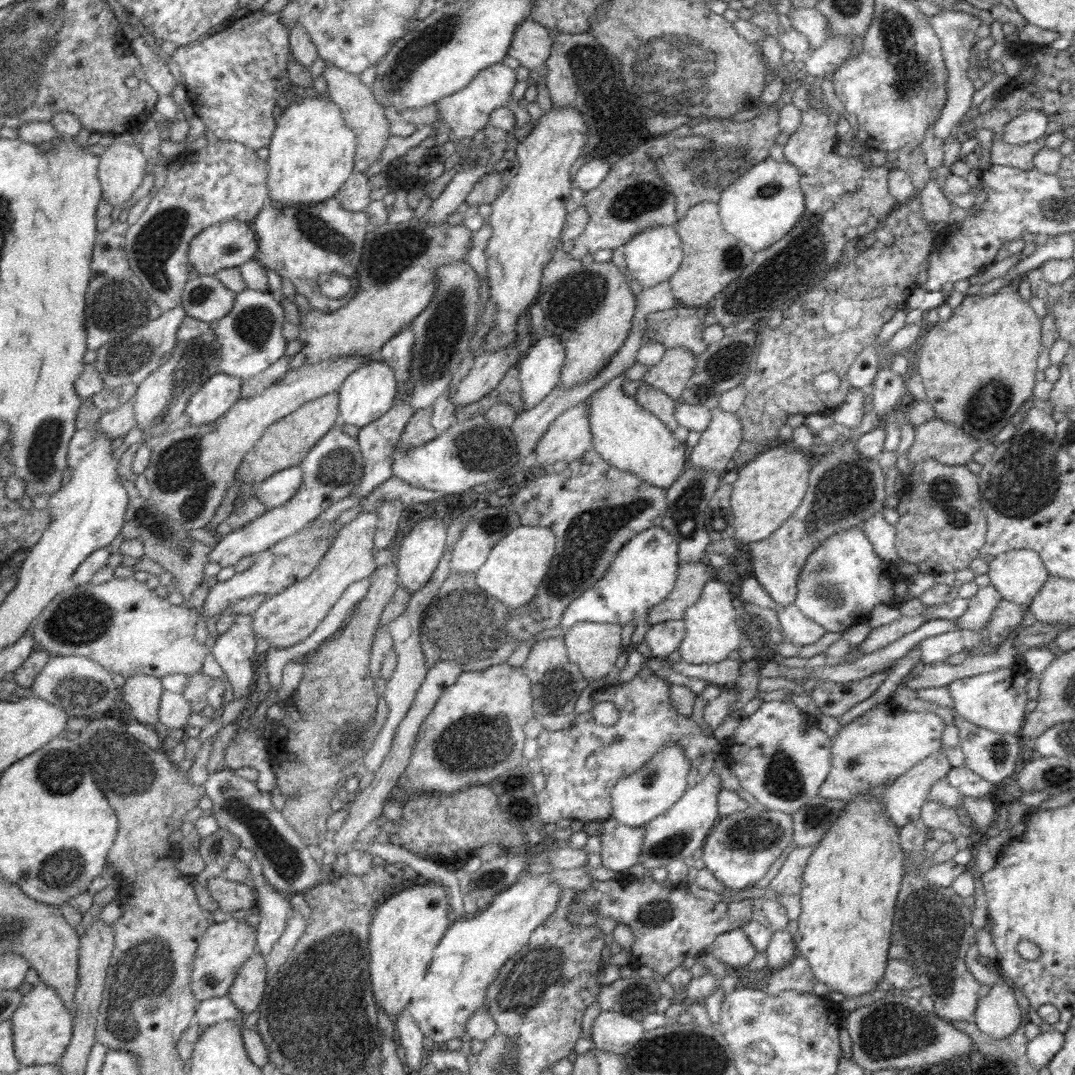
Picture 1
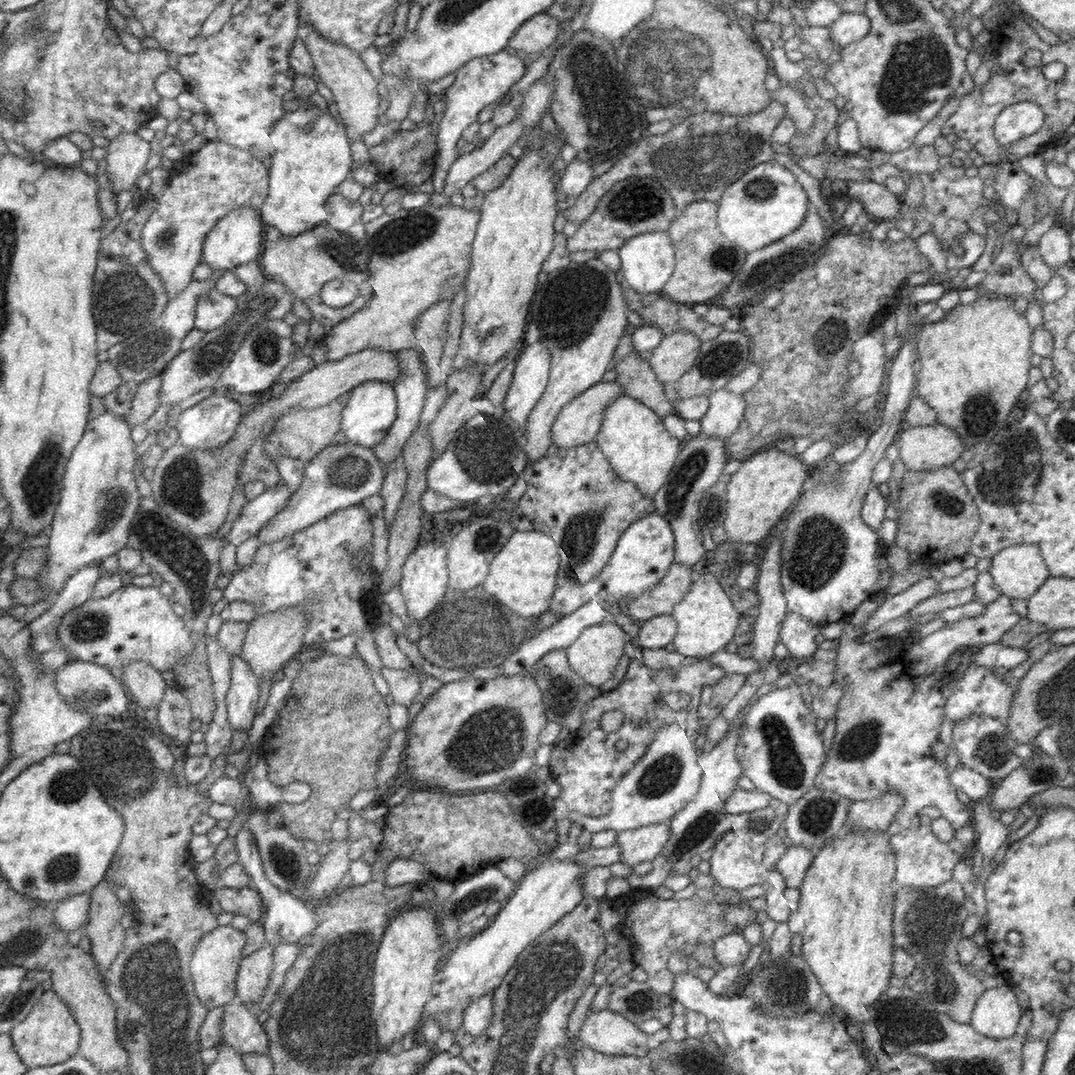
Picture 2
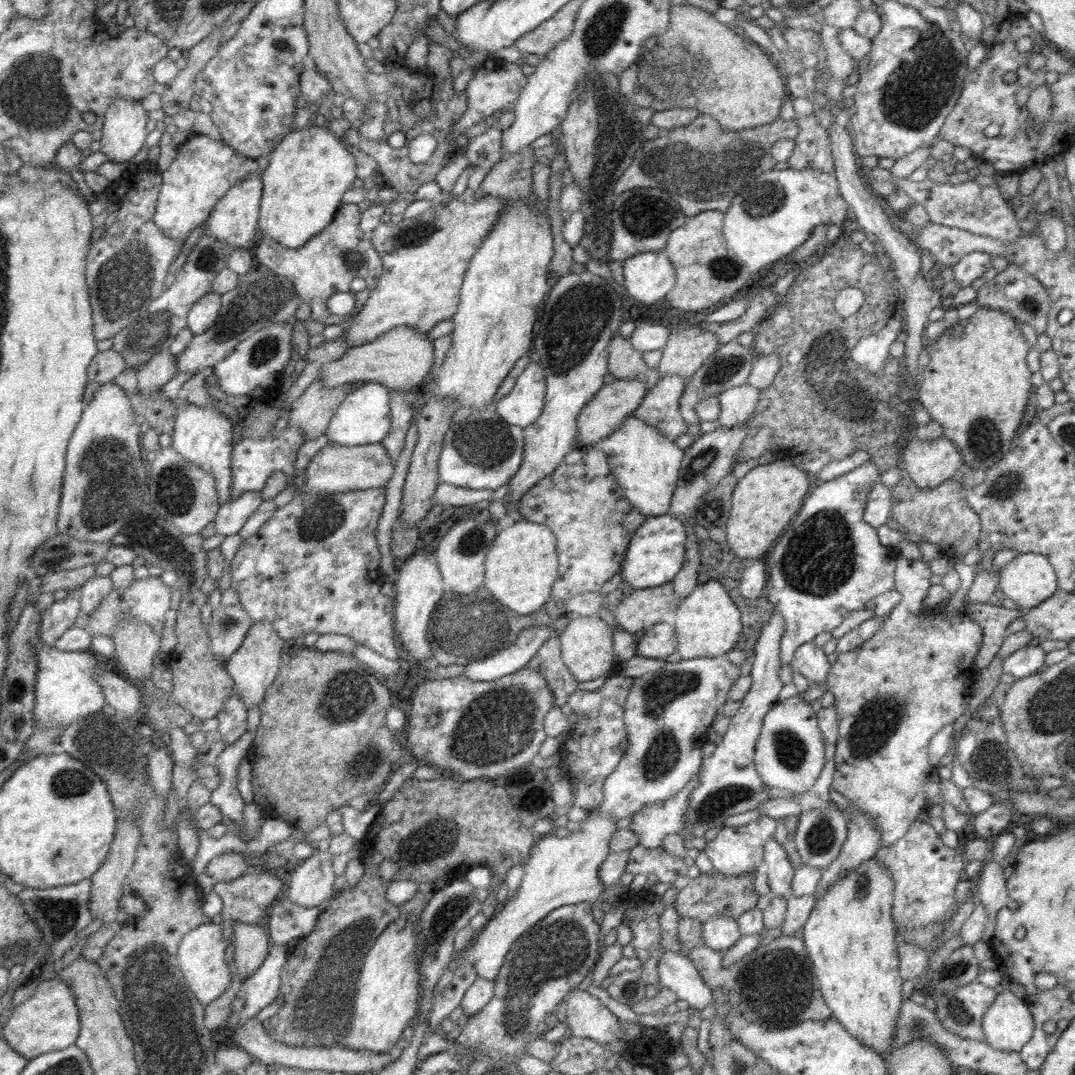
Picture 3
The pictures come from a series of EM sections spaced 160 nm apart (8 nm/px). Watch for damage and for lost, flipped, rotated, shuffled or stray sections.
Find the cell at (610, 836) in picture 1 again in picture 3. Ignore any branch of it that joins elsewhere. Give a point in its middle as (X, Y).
(653, 823)

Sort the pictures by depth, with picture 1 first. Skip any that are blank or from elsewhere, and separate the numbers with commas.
1, 2, 3

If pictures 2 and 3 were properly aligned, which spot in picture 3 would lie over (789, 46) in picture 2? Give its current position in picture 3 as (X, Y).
(794, 53)

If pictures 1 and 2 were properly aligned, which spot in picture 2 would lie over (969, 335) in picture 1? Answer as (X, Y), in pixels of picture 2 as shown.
(964, 328)

